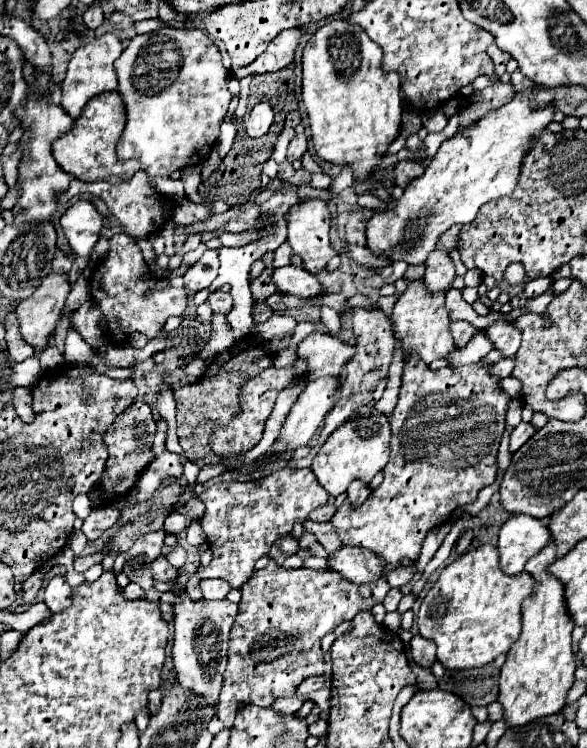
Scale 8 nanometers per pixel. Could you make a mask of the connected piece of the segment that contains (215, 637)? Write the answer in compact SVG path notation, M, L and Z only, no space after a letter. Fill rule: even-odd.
M177 582L171 590L179 594L179 602L173 604L173 662L179 686L191 690L195 696L203 698L209 706L217 704L223 672L227 664L227 638L237 616L237 604L229 600L201 600L191 602Z

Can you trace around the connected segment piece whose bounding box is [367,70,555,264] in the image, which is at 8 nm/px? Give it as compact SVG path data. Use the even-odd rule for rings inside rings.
M519 70L511 74L511 86L515 96L507 104L489 110L473 126L461 128L455 136L443 140L425 172L405 186L395 208L371 216L367 222L367 248L373 254L387 254L391 260L405 260L407 264L423 264L445 230L453 224L473 222L483 204L511 196L521 162L533 146L531 142L539 138L555 114L555 106L535 104L539 86Z

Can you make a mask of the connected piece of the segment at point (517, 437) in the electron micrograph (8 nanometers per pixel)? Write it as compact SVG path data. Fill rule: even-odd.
M521 422L519 426L515 426L513 432L511 432L511 444L509 444L509 450L511 450L511 452L519 450L533 434L535 434L535 426L533 426L531 422Z

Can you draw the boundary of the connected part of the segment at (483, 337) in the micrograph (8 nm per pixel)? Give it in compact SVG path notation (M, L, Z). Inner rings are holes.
M477 330L465 346L455 346L455 350L445 356L445 360L449 362L449 368L459 368L463 364L475 364L483 360L491 350L493 344L489 342L485 330Z

